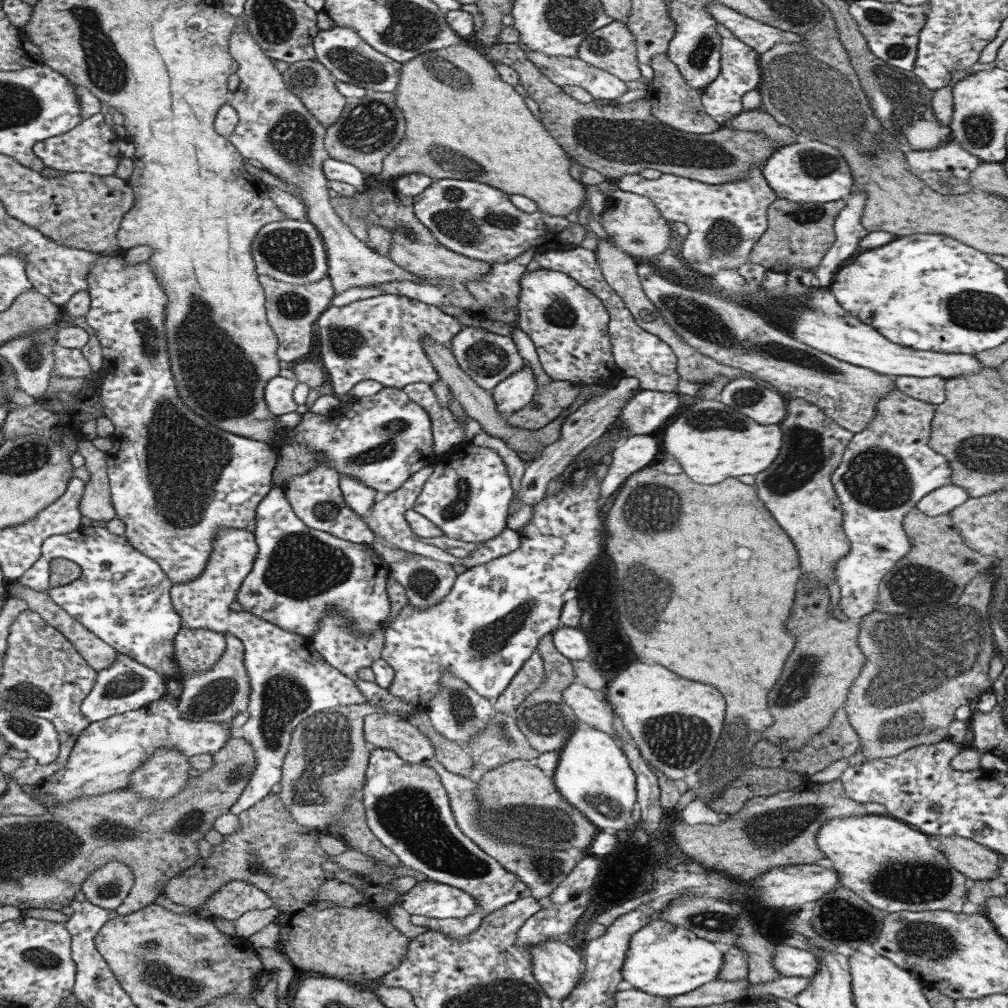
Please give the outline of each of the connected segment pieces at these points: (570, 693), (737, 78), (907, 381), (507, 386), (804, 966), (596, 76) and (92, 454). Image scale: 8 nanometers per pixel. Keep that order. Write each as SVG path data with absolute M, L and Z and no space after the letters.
M574 682L562 691L562 698L573 710L578 721L617 738L614 722L618 721L618 718L606 700L598 699L595 688Z
M717 23L717 31L721 34L721 66L720 74L701 93L701 103L706 114L721 126L732 120L743 111L742 97L746 92L756 89L761 82L761 69L759 66L760 54L751 49L745 42L736 38L731 30L723 24Z
M896 376L893 378L893 381L903 394L911 398L928 402L932 406L946 402L946 380L939 376L931 376L928 378Z
M523 362L520 370L497 384L492 390L492 397L496 401L496 409L504 416L530 405L537 391L538 385L530 364Z
M776 945L773 965L782 977L806 976L811 978L817 971L817 956L800 948Z
M525 50L525 53L543 75L562 88L566 85L581 86L594 98L612 102L629 91L626 82L578 56L548 56L535 50Z
M82 439L77 446L86 464L84 467L90 473L89 483L83 487L79 509L86 518L91 518L96 525L106 524L116 517L116 511L111 501L111 488L107 478L107 456L92 445L92 441Z

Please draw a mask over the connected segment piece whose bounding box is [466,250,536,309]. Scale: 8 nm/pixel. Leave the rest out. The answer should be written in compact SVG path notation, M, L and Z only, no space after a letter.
M535 250L526 251L508 262L490 264L489 273L466 282L467 289L481 305L516 309L521 289L520 277L535 253Z

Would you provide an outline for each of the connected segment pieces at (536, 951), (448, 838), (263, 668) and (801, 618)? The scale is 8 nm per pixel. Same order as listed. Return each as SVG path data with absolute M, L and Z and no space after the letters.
M556 940L530 946L529 952L538 984L551 999L564 1001L581 980L584 958L564 942Z
M370 746L362 792L367 826L378 841L398 857L400 864L424 874L432 881L472 894L479 902L479 911L464 918L437 919L411 915L414 926L428 926L429 930L437 930L458 942L478 928L484 914L531 896L530 888L518 876L506 871L496 859L482 852L462 834L456 826L441 778L431 766L409 763L393 750Z
M224 527L217 532L217 537L213 540L213 549L203 573L185 583L171 585L170 589L173 608L181 618L181 628L208 629L224 636L234 635L241 640L245 648L244 664L247 675L250 677L251 693L247 706L248 720L238 730L238 736L245 738L254 748L257 765L251 774L249 783L244 787L242 794L230 810L234 815L240 815L241 812L258 805L258 802L268 795L272 786L281 781L283 760L290 746L292 731L298 724L322 709L367 703L365 695L358 689L354 679L348 678L340 670L328 664L314 648L310 637L284 630L255 614L245 611L233 612L230 609L230 605L236 602L239 586L252 570L257 554L258 545L253 532L246 529Z
M828 588L814 592L800 592L790 616L790 628L796 638L782 676L768 694L768 706L773 725L764 732L764 738L788 750L804 746L809 739L822 732L835 712L845 706L849 688L860 674L866 657L859 648L858 620L840 621L829 615Z

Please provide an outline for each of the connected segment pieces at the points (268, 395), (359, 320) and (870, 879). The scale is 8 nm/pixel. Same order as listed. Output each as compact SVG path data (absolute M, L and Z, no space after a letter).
M279 375L267 382L264 400L272 414L280 416L295 412L298 406L294 401L293 393L297 383L297 379L288 379Z
M395 294L378 295L343 307L330 305L317 318L316 324L324 370L338 401L348 395L357 382L366 379L396 389L437 381L440 379L438 372L426 357L422 342L432 338L440 346L452 350L454 336L464 328L454 315L446 314L439 307Z
M867 815L834 818L818 829L817 842L818 849L822 851L825 858L832 862L832 869L838 873L842 885L861 896L872 906L885 911L886 914L933 910L960 913L962 904L967 900L971 881L953 868L945 855L935 844L931 843L930 836L891 816Z

